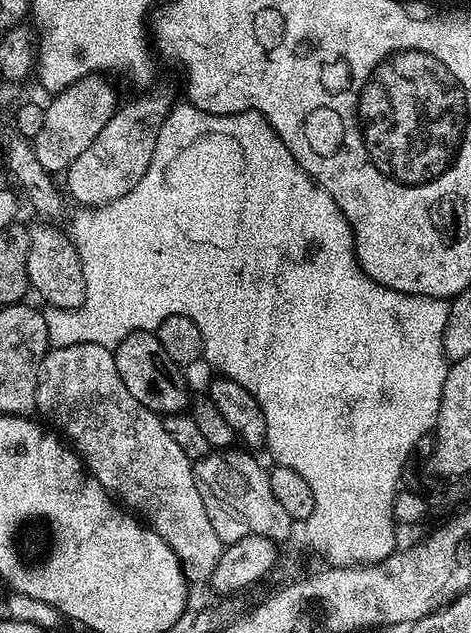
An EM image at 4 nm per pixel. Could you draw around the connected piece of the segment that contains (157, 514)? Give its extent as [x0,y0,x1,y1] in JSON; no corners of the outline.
[36,342,223,583]

